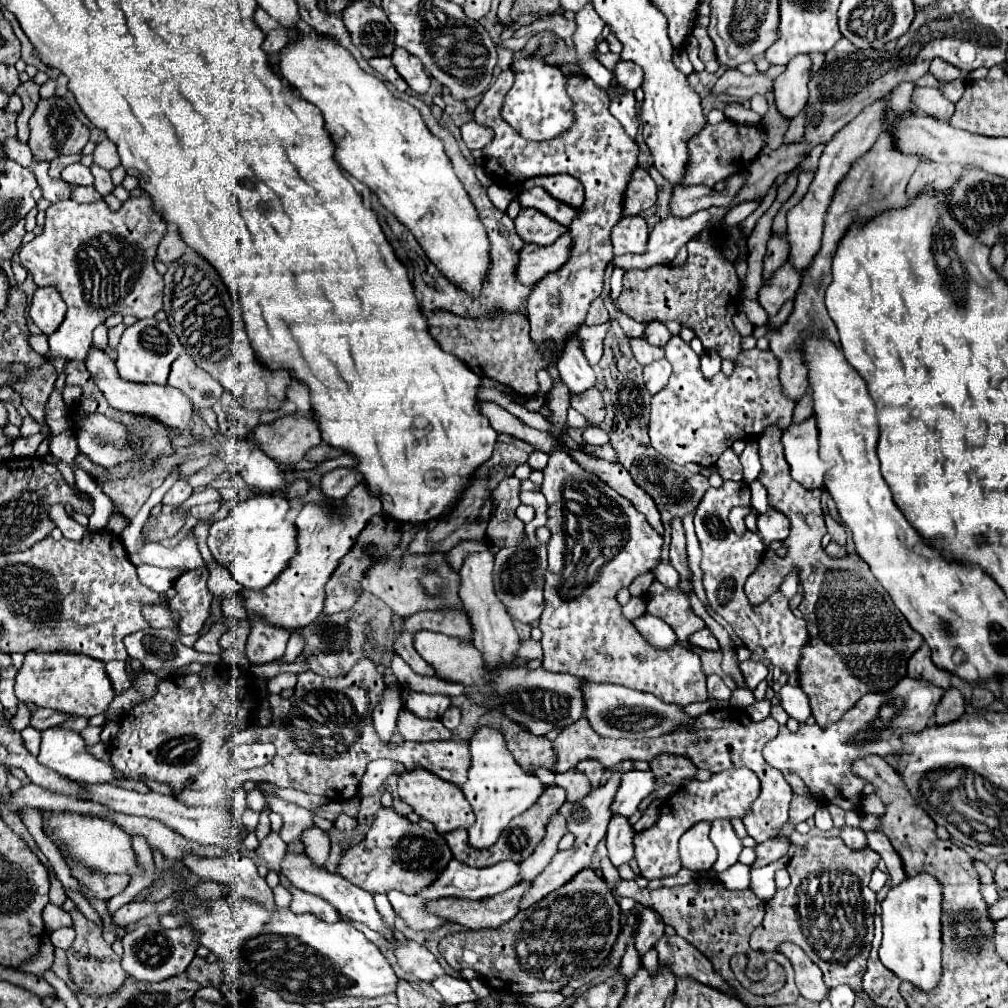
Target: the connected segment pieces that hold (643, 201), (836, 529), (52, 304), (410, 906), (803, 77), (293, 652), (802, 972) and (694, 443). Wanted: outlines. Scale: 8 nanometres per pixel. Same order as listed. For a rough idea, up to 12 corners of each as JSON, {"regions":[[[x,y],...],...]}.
{"regions":[[[635,168],[625,194],[625,216],[651,208],[657,184]],[[825,516],[827,534],[843,546],[847,538],[845,528],[831,516]],[[55,286],[37,288],[29,316],[43,334],[65,318]],[[399,890],[387,894],[393,910],[415,930],[435,930],[447,920],[429,914],[425,900]],[[809,54],[775,78],[777,110],[795,118],[807,104]],[[291,636],[279,664],[293,662],[303,650],[303,640]],[[791,942],[777,952],[789,958],[799,994],[819,1002],[827,998],[821,970]],[[681,336],[651,398],[651,446],[713,466],[735,440],[787,428],[771,350],[705,380]]]}

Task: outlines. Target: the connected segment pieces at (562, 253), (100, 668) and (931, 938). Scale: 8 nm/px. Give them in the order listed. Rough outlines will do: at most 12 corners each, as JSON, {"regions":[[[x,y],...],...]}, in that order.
{"regions":[[[571,238],[553,246],[523,244],[515,278],[533,286],[567,260]],[[29,650],[17,672],[23,702],[85,718],[115,690],[105,662]],[[905,878],[881,902],[881,962],[931,990],[943,886]]]}

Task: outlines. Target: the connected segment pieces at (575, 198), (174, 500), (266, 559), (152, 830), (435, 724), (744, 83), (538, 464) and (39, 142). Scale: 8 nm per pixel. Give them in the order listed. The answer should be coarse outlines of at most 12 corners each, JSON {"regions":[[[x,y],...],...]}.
{"regions":[[[567,174],[539,176],[523,184],[541,186],[553,198],[579,208],[583,184]],[[179,480],[163,498],[163,504],[181,506],[193,488]],[[239,502],[207,546],[243,590],[269,586],[297,554],[289,502]],[[107,816],[129,834],[143,834],[151,848],[163,856],[181,860],[185,850],[223,856],[227,848],[199,846],[159,820]],[[403,708],[397,728],[403,740],[451,740],[443,722]],[[727,70],[709,90],[709,96],[727,94],[749,100],[765,94],[773,80],[759,72],[745,76]],[[535,450],[529,456],[533,470],[543,470],[549,460],[547,454]],[[61,96],[29,120],[37,160],[79,154],[89,128]]]}

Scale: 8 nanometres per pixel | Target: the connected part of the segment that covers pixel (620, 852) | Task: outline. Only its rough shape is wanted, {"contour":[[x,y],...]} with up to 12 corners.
{"contour":[[615,814],[607,828],[615,868],[635,854],[629,818]]}

